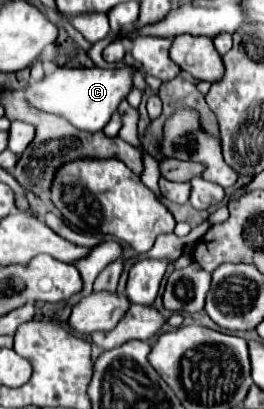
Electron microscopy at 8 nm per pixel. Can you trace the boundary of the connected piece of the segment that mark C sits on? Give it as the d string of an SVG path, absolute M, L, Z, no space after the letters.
M56 68L40 82L24 88L24 100L34 108L64 116L72 126L86 132L102 130L122 98L132 90L132 68Z

